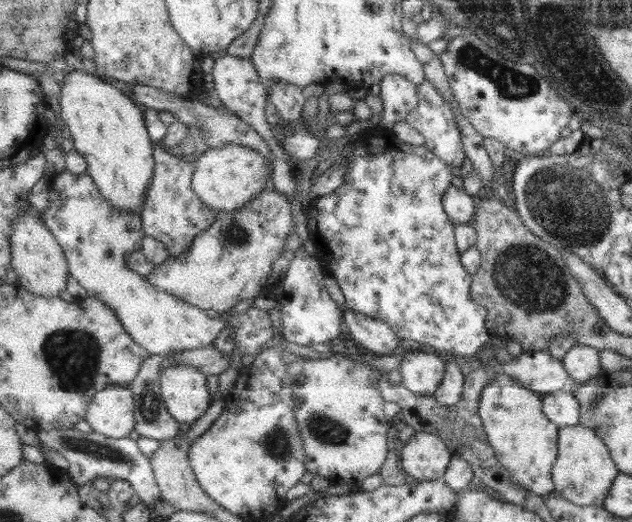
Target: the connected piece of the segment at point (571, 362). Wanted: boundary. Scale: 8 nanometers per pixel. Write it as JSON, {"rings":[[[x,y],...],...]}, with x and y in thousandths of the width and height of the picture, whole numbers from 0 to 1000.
{"rings":[[[913,659],[903,661],[897,674],[892,674],[886,692],[902,724],[902,734],[921,734],[951,713],[945,680],[943,667]]]}

